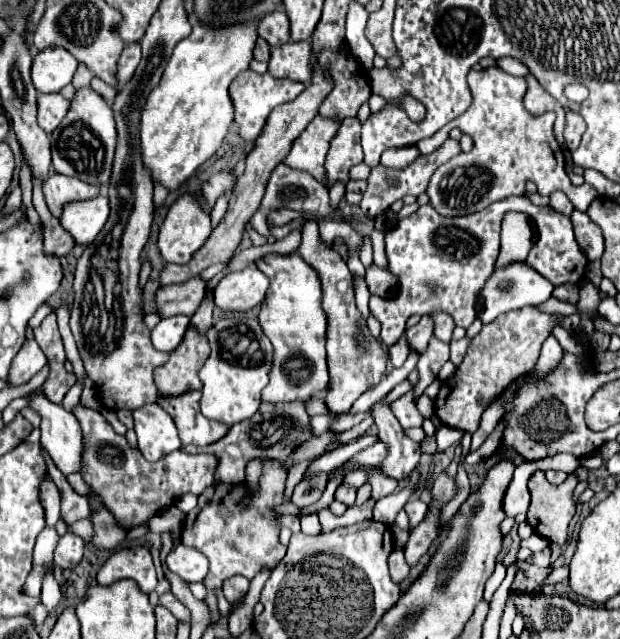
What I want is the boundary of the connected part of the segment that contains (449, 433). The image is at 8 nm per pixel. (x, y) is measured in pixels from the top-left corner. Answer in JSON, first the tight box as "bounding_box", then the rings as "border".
{"bounding_box":[435,425,464,452],"border":[[[443,425],[435,433],[437,451],[444,452],[455,442],[461,441],[463,435],[464,435],[463,431],[460,431],[458,429],[452,429],[451,427]]]}

